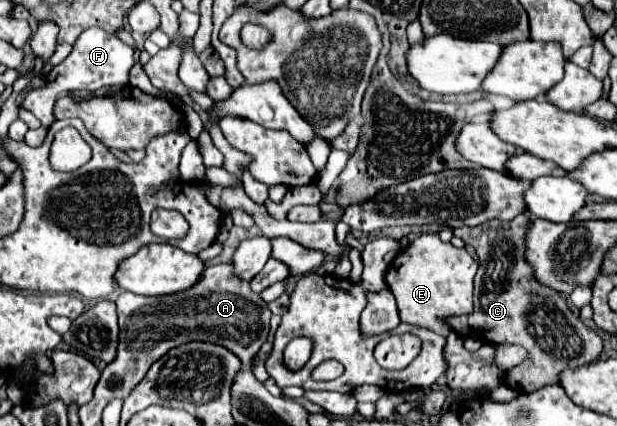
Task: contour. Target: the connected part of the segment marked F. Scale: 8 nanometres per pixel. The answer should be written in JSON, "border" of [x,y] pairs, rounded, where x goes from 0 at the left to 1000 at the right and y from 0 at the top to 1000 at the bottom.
{"border":[[[146,63],[126,87],[126,96],[120,101],[120,120],[78,171],[75,195],[62,209],[42,214],[36,251],[52,261],[68,284],[68,298],[78,303],[88,289],[84,251],[97,223],[110,223],[120,209],[159,214],[162,204],[198,200],[207,190],[207,167],[214,153],[217,153],[217,138],[214,138],[214,124],[204,124],[204,101],[198,101],[188,82],[172,77],[169,68]]]}

